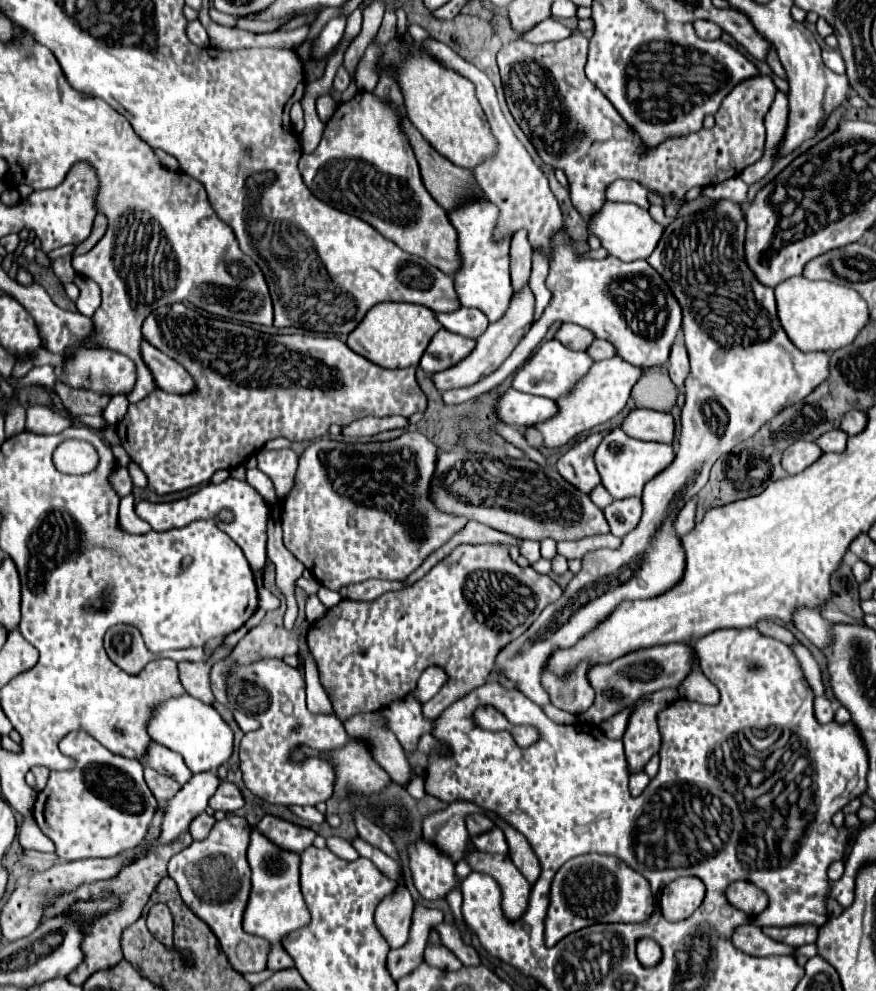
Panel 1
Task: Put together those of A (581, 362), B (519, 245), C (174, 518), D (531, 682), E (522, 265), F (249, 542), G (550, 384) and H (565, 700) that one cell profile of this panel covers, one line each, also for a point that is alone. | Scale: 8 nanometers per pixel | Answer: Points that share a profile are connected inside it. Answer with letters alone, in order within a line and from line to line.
A G
B E
C F
D
H

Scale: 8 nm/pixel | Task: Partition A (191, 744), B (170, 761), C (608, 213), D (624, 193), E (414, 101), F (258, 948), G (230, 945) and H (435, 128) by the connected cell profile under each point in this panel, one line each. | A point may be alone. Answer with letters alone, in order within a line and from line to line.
A
B
C
D
E H
F G

